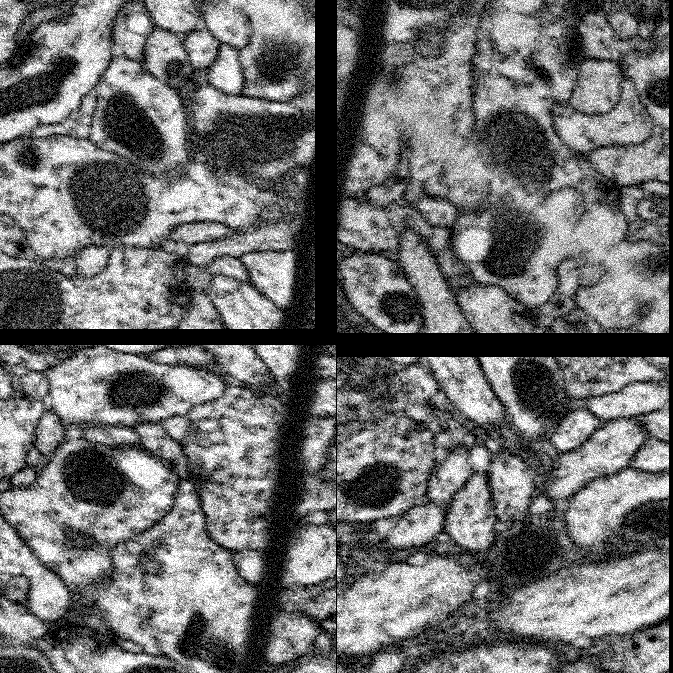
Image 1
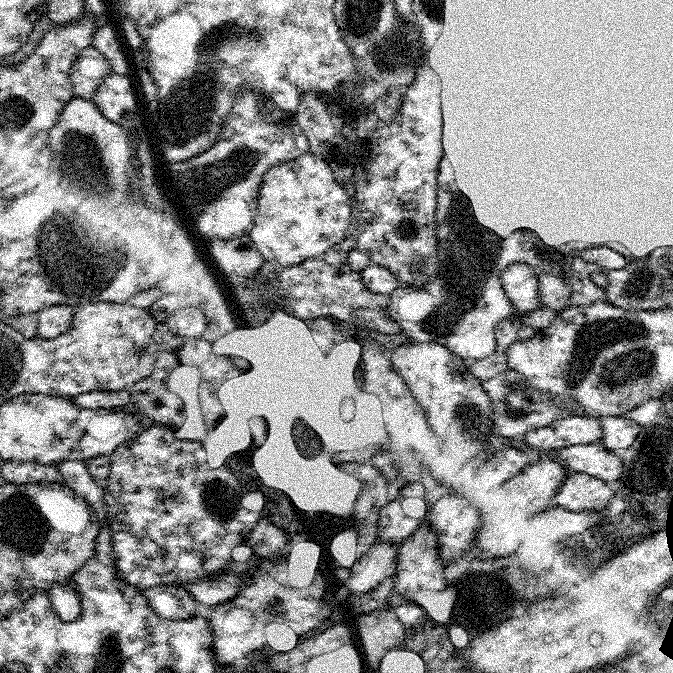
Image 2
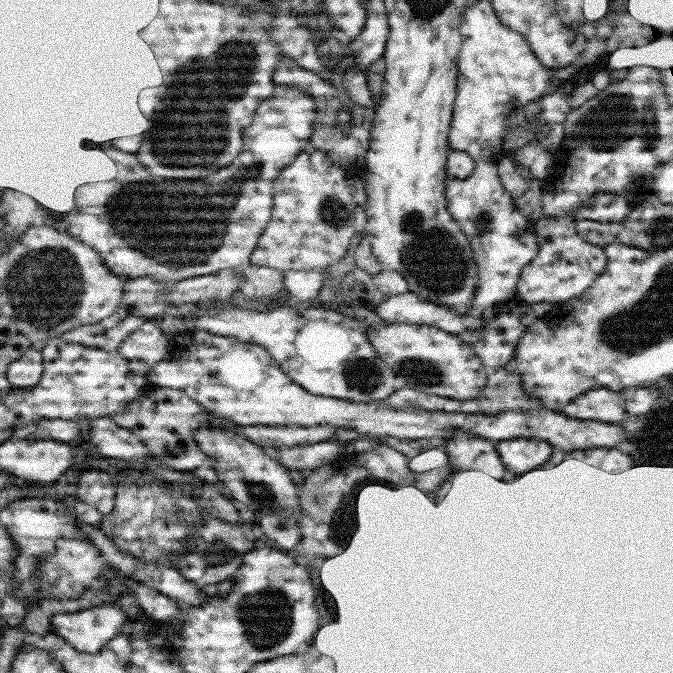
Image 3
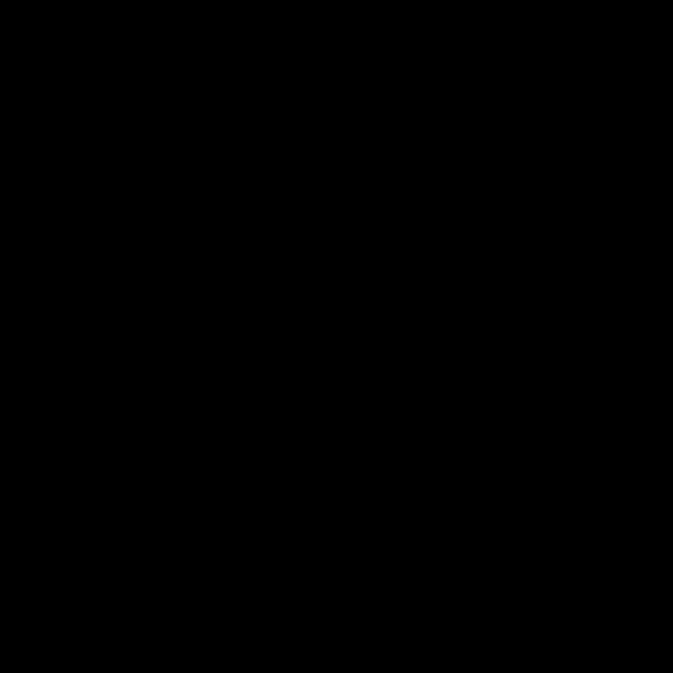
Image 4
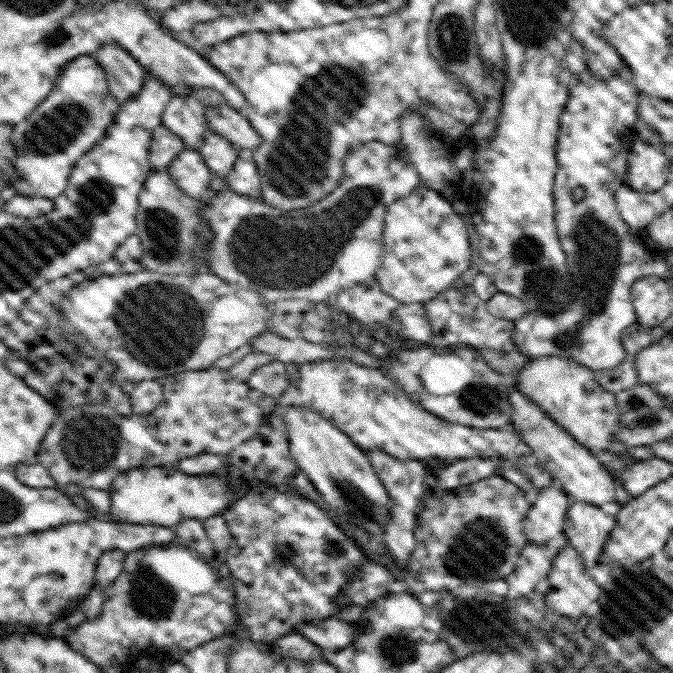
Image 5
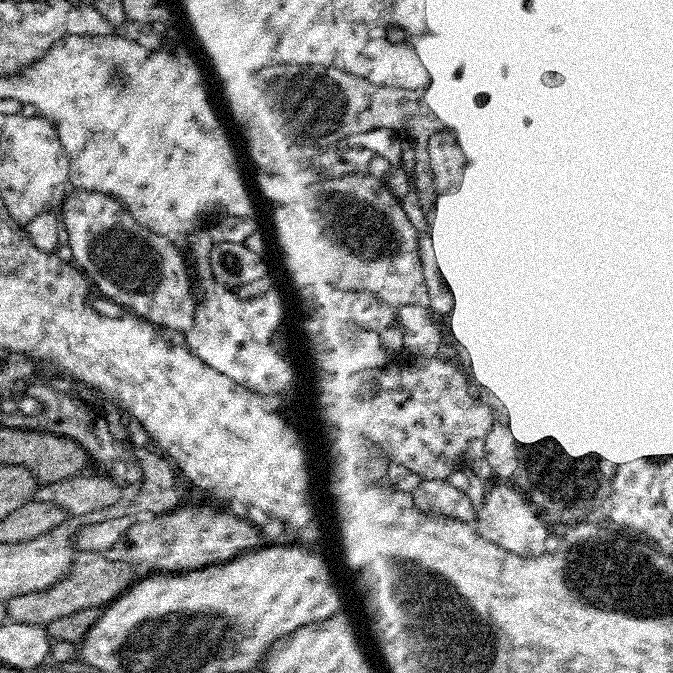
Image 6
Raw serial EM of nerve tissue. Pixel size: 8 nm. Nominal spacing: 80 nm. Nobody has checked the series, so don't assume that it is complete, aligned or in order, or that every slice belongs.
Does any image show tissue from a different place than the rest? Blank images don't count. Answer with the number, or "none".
6

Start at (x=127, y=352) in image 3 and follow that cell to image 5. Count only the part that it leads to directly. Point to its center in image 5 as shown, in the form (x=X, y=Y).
(x=273, y=378)

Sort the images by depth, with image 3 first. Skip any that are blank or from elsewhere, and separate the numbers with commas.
3, 5, 2, 1

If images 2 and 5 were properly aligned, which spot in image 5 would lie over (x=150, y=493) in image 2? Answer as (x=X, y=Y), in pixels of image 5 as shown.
(x=270, y=549)

